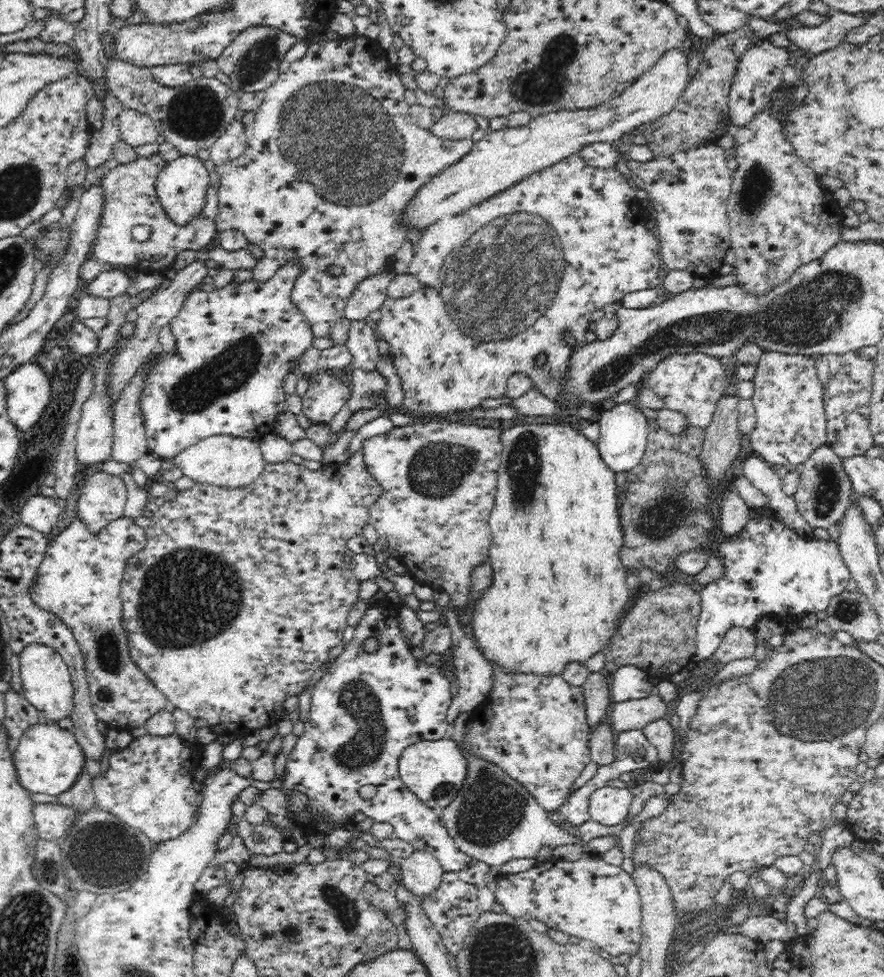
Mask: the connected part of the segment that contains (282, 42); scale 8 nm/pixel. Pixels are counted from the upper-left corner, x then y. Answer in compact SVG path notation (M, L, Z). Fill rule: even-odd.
M273 26L246 28L215 58L221 72L230 77L230 86L237 92L260 92L266 90L279 75L278 64L286 52L302 40Z

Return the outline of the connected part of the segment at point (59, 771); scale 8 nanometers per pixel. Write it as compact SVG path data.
M33 724L12 746L12 763L18 782L28 792L40 792L56 797L67 792L80 776L86 762L84 751L70 730L58 725Z

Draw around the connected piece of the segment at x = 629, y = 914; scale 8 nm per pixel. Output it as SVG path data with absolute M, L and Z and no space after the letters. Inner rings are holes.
M602 856L597 858L580 858L580 860L576 860L576 862L564 862L558 861L554 858L548 859L540 859L535 868L528 870L527 872L520 872L513 875L502 875L500 882L497 884L497 889L495 892L495 897L497 902L502 904L506 913L510 916L514 916L516 918L526 919L527 921L530 918L536 918L547 924L548 928L553 928L556 930L560 930L568 935L573 940L580 940L582 942L588 942L592 944L594 947L599 947L601 950L605 950L609 952L611 956L618 956L619 954L636 954L638 953L638 947L641 944L642 935L642 901L641 896L636 886L635 880L628 874L628 872L624 872L622 868L618 866L612 866L607 864Z

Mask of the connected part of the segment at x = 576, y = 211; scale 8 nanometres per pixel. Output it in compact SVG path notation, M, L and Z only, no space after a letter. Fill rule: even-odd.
M574 153L560 162L548 166L548 168L534 172L504 192L499 192L484 202L470 207L464 213L446 217L423 229L422 236L415 243L415 253L408 270L408 274L419 282L419 289L406 298L387 298L379 309L382 318L373 323L378 337L390 345L390 356L394 357L393 361L398 370L398 376L402 379L405 397L401 410L410 415L436 416L437 420L470 418L467 416L468 412L480 407L480 404L487 398L506 398L508 378L517 373L528 376L534 387L538 388L544 396L556 400L561 392L561 381L571 355L575 349L587 344L586 332L589 332L588 326L591 323L592 313L601 310L606 304L621 302L627 294L654 288L663 283L665 271L662 268L662 259L659 255L660 241L652 229L647 228L646 223L648 221L647 205L636 198L635 191L620 171L590 166L578 153ZM567 331L574 337L575 346L570 346L565 342L563 335ZM542 352L548 355L548 362L540 367L536 365L534 359Z

